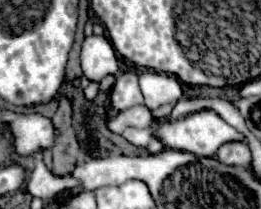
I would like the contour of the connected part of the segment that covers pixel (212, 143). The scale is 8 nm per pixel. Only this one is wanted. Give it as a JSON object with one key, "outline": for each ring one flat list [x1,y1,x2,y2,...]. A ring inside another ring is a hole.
{"outline":[[212,109,176,121,158,121,158,137,166,147,188,151,198,157,214,157,224,143,244,141,244,135]]}

